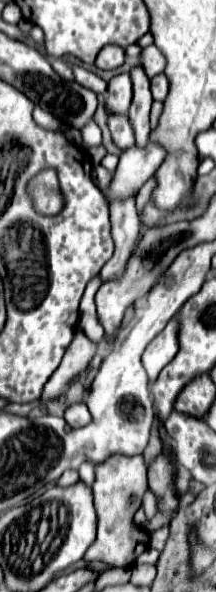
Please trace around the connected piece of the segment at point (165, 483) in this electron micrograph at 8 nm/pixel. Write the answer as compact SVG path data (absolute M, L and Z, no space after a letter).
M165 453L151 463L149 487L157 495L157 515L151 521L153 531L159 529L161 525L165 525L169 521L171 513L175 511L175 507L179 505L179 501L175 499L175 485L173 485L175 481L171 481L171 473L173 473L173 465Z

